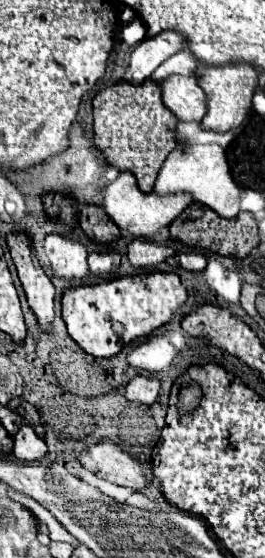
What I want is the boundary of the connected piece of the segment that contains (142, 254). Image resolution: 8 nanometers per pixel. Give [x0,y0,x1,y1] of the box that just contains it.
[128,239,176,269]

